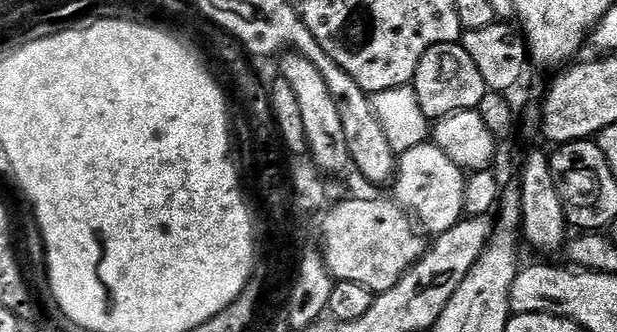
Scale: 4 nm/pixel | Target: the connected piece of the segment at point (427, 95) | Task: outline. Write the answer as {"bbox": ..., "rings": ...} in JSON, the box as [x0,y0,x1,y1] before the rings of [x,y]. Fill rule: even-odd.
{"bbox":[412,43,488,119],"rings":[[[461,43],[434,45],[424,51],[416,67],[412,90],[420,111],[427,119],[446,117],[450,113],[459,113],[465,109],[477,110],[478,104],[488,92],[476,63],[472,63],[472,55],[464,51]]]}

